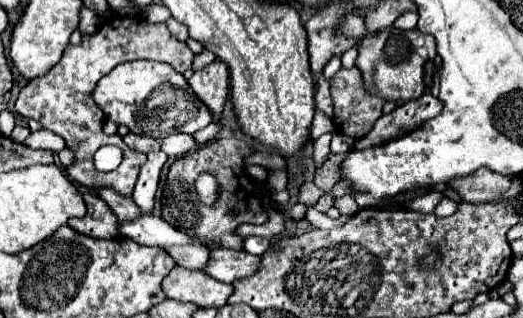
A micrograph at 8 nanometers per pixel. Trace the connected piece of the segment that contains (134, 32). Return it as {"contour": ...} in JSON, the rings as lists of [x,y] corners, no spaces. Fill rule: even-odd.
{"contour":[[[116,16],[106,20],[96,34],[84,36],[80,46],[66,46],[62,58],[58,64],[54,64],[44,76],[30,80],[22,86],[18,100],[16,100],[16,112],[26,120],[36,120],[42,124],[42,128],[56,132],[64,138],[66,148],[74,152],[74,160],[70,166],[66,166],[66,176],[80,186],[96,192],[100,188],[112,188],[118,194],[130,198],[134,192],[134,184],[140,174],[140,166],[144,164],[146,156],[128,148],[124,140],[114,134],[108,136],[102,130],[104,124],[104,112],[96,106],[92,100],[92,90],[98,84],[98,80],[108,74],[114,66],[130,60],[140,58],[152,58],[152,60],[168,60],[168,64],[176,72],[186,72],[192,68],[194,52],[180,40],[176,40],[166,24],[152,24],[142,16]],[[114,144],[124,152],[122,164],[114,172],[98,172],[92,164],[92,154],[104,146]]]}

